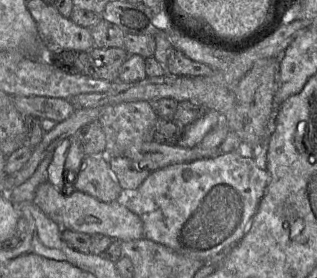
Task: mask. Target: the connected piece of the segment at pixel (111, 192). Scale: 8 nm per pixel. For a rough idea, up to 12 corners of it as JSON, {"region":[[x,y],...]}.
{"region":[[106,155],[85,156],[75,190],[116,201],[123,189]]}

